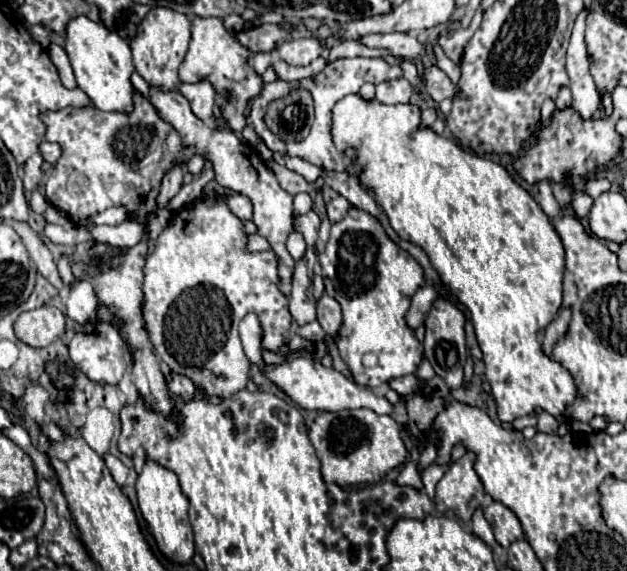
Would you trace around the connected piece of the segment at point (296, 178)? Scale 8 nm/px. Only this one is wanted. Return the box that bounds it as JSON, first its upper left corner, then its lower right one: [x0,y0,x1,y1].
[269,162,325,196]

